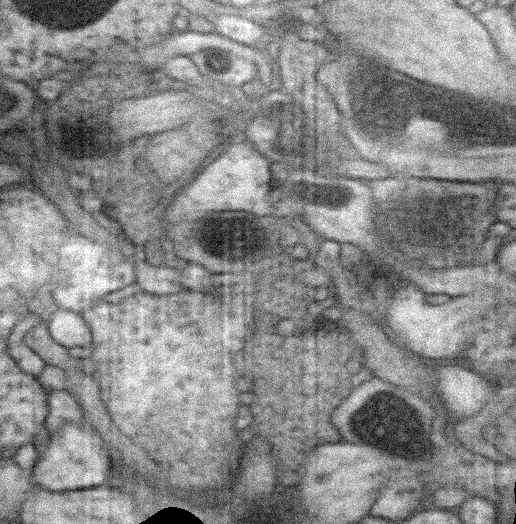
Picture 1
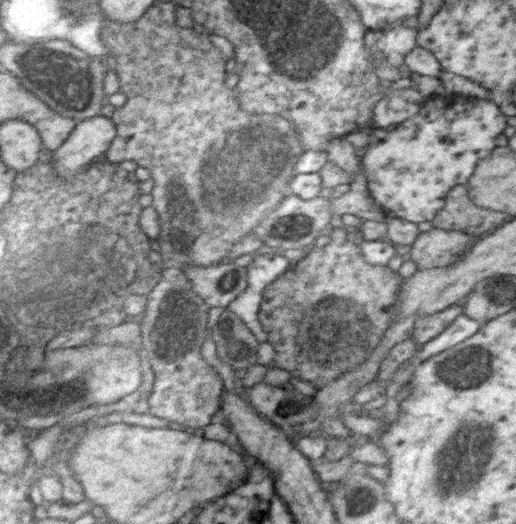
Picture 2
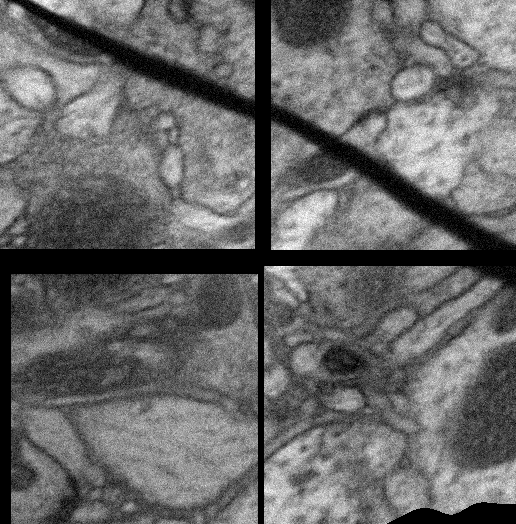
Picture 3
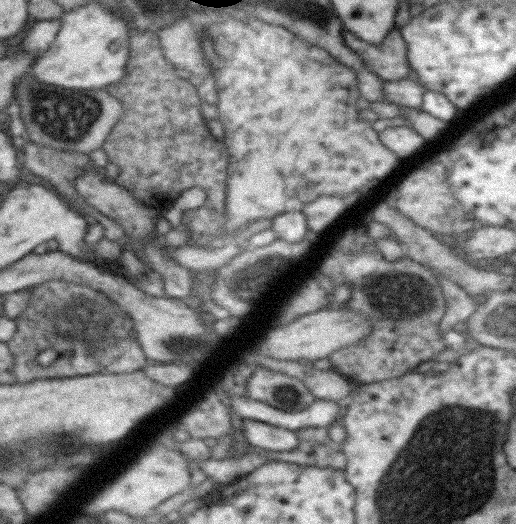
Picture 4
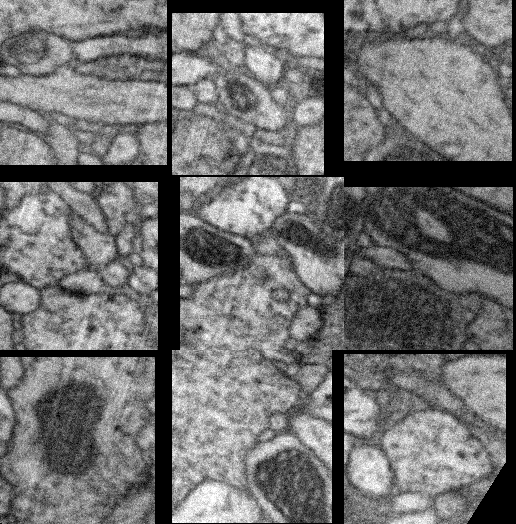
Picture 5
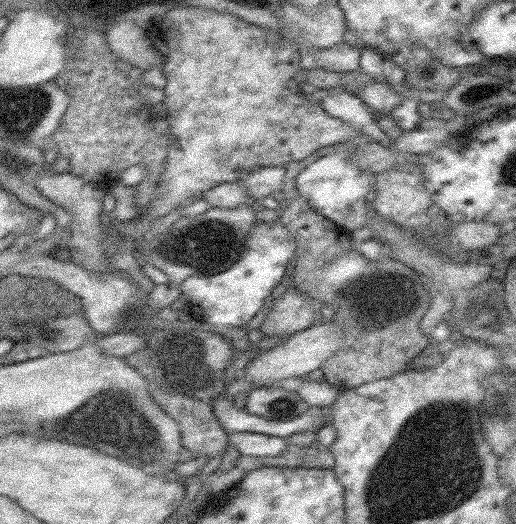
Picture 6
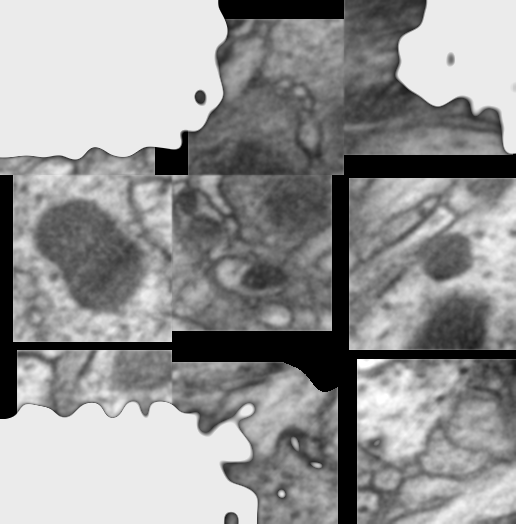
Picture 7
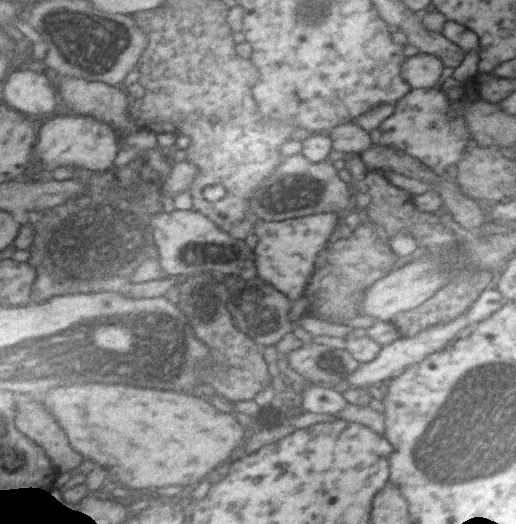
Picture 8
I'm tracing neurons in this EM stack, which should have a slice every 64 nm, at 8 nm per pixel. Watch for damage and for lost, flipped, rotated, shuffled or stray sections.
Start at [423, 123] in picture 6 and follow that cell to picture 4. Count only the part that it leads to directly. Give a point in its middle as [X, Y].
[477, 57]

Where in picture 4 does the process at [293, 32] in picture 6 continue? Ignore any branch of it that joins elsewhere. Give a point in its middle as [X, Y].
[390, 62]

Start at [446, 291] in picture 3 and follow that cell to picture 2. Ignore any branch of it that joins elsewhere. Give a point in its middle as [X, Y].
[427, 328]

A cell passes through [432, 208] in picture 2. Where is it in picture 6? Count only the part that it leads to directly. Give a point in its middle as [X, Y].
[334, 188]

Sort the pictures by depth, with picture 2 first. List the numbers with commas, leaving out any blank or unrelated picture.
2, 7, 3, 5, 8, 1, 4, 6

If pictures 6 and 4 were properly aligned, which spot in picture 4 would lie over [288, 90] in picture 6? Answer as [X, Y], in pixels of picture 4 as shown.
[344, 117]

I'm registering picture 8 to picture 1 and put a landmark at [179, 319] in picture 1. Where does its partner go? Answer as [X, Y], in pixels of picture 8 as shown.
[317, 103]

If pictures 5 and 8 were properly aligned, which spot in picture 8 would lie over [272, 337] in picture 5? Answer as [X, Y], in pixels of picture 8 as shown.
[200, 151]

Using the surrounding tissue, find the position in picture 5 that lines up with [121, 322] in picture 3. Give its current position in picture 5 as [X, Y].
[426, 254]

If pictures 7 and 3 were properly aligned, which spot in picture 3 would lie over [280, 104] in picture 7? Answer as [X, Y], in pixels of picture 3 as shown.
[146, 134]

